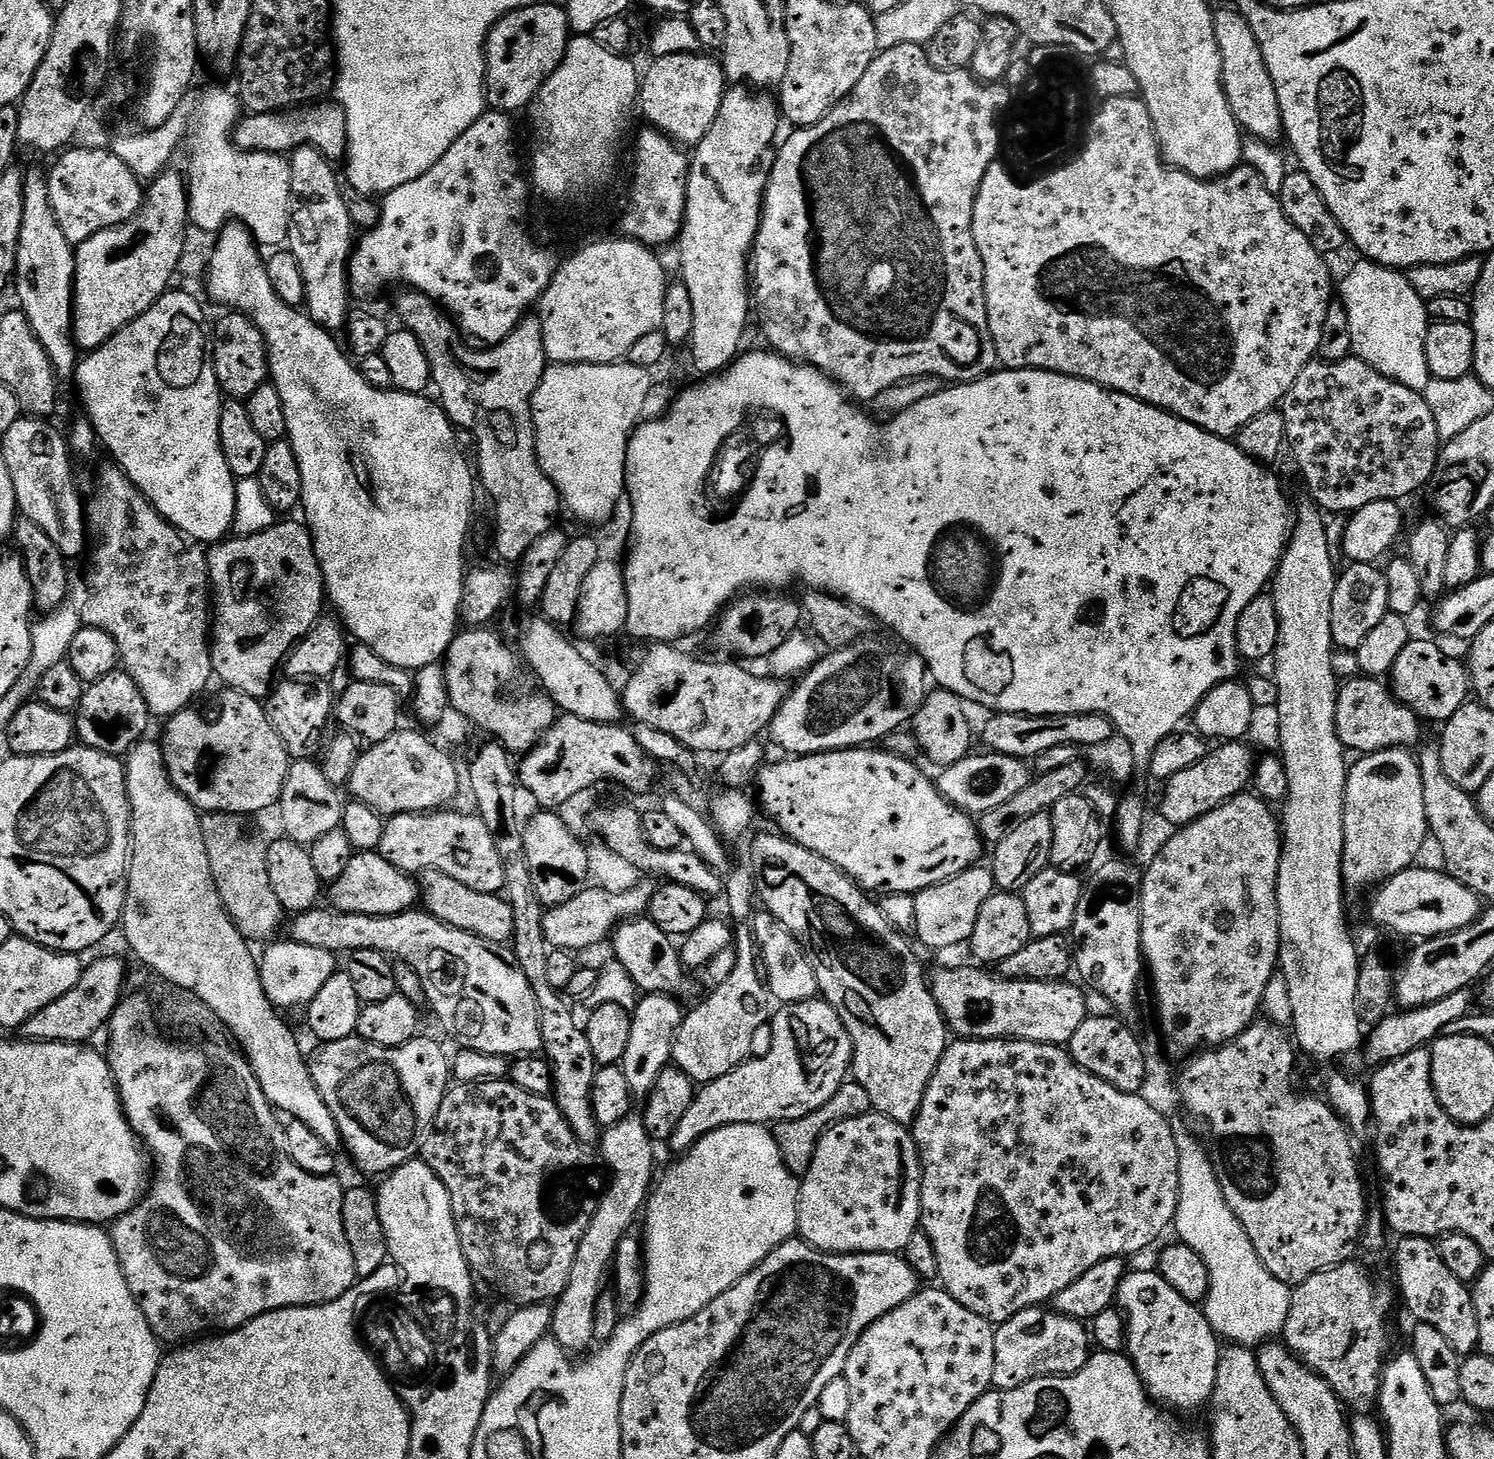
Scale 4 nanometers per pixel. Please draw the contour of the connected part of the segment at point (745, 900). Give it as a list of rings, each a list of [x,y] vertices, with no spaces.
[[[749,867],[735,868],[724,882],[724,895],[730,908],[729,917],[738,924],[733,925],[733,945],[736,954],[735,968],[730,977],[719,981],[716,987],[692,1012],[685,1015],[683,1023],[676,1033],[675,1046],[672,1048],[675,1067],[692,1079],[693,1083],[705,1084],[728,1074],[730,1070],[749,1059],[756,1034],[769,1023],[772,1014],[772,1000],[763,978],[759,963],[759,948],[756,944],[756,930],[752,919],[756,913],[756,880]]]

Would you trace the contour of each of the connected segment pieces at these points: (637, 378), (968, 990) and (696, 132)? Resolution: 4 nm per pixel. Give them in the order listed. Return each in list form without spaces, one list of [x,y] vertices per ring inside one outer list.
[[[617,362],[615,364],[552,364],[544,372],[543,380],[537,390],[532,393],[532,421],[535,424],[536,457],[539,459],[539,465],[542,466],[543,473],[554,482],[565,509],[567,511],[569,509],[580,521],[586,524],[599,526],[606,523],[615,513],[619,500],[626,494],[624,478],[628,442],[632,432],[635,431],[641,421],[643,401],[645,401],[648,390],[650,390],[650,386],[654,382],[653,376],[651,377],[650,375],[652,374],[649,369],[627,362]]]
[[[983,967],[976,968],[944,968],[935,977],[930,980],[930,987],[934,998],[940,1007],[940,1013],[944,1016],[944,1022],[948,1025],[951,1035],[962,1040],[1029,1040],[1030,1042],[1038,1042],[1039,1044],[1059,1044],[1061,1046],[1071,1045],[1074,1033],[1078,1030],[1078,1026],[1082,1026],[1082,1022],[1087,1020],[1090,1015],[1088,1009],[1088,1000],[1084,997],[1085,989],[1083,987],[1075,988],[1069,982],[1061,982],[1058,980],[1010,980],[1001,978],[999,975],[993,974],[991,971],[985,970]]]
[[[700,52],[657,56],[640,82],[638,108],[641,113],[644,111],[648,119],[645,121],[680,146],[702,142],[702,138],[706,138],[706,130],[714,126],[714,118],[718,118],[718,110],[722,106],[726,91],[724,66],[719,59],[711,60],[708,56],[711,55]]]

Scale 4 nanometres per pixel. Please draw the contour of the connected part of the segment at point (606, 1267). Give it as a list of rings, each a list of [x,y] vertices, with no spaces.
[[[640,1114],[626,1115],[617,1124],[607,1125],[598,1141],[598,1152],[602,1157],[603,1167],[610,1173],[610,1179],[607,1181],[603,1196],[600,1197],[600,1205],[594,1218],[590,1218],[590,1226],[586,1226],[586,1234],[582,1234],[582,1242],[578,1242],[578,1254],[574,1254],[574,1266],[570,1266],[570,1278],[562,1294],[554,1301],[556,1309],[551,1309],[550,1312],[551,1339],[558,1341],[569,1353],[584,1354],[593,1347],[594,1308],[597,1305],[600,1291],[606,1286],[604,1275],[607,1272],[609,1275],[616,1259],[618,1242],[622,1242],[622,1238],[633,1231],[632,1223],[635,1220],[637,1223],[654,1184],[652,1171],[656,1168],[656,1152],[652,1147],[654,1147],[652,1135],[646,1130],[644,1117]]]

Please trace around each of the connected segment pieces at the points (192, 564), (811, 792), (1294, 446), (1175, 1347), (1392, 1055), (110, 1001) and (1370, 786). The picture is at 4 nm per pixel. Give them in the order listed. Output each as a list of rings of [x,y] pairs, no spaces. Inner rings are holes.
[[[108,462],[108,465],[96,476],[96,489],[92,497],[86,500],[86,532],[90,537],[90,551],[88,556],[88,573],[84,576],[84,584],[88,587],[88,593],[80,600],[78,607],[78,619],[81,625],[98,630],[106,630],[110,638],[114,638],[114,646],[118,646],[120,655],[119,663],[123,671],[134,678],[134,686],[142,694],[149,713],[153,717],[161,716],[167,718],[180,712],[183,708],[189,707],[191,696],[196,696],[211,680],[214,680],[212,670],[212,649],[210,647],[210,581],[208,578],[208,557],[203,543],[197,542],[191,536],[186,536],[165,520],[163,514],[156,509],[141,492],[136,489],[134,482],[115,463]]]
[[[865,746],[862,748],[842,748],[835,752],[815,752],[813,756],[797,756],[795,758],[784,758],[781,764],[765,763],[756,773],[754,779],[755,786],[760,787],[759,807],[764,807],[764,812],[773,820],[780,824],[779,831],[787,836],[795,844],[801,844],[806,850],[826,858],[834,866],[838,866],[841,872],[849,876],[854,883],[869,893],[891,894],[893,892],[907,892],[915,894],[924,888],[929,888],[935,884],[940,884],[943,880],[948,880],[952,876],[957,876],[966,871],[967,868],[975,868],[981,863],[980,855],[986,851],[986,845],[981,837],[977,821],[967,812],[960,811],[954,807],[946,797],[941,794],[939,787],[913,762],[909,757],[896,756],[887,750],[881,750],[876,746]]]
[[[1349,358],[1325,362],[1313,359],[1284,395],[1282,411],[1290,456],[1292,452],[1308,483],[1307,495],[1325,513],[1351,514],[1362,510],[1362,506],[1370,506],[1370,502],[1404,502],[1424,483],[1427,485],[1438,471],[1442,441],[1424,393],[1378,374],[1378,370],[1361,360]]]
[[[1156,1270],[1129,1271],[1120,1283],[1116,1304],[1124,1314],[1126,1355],[1153,1401],[1180,1412],[1192,1412],[1203,1404],[1205,1407],[1216,1389],[1222,1344],[1203,1311],[1182,1298]]]
[[[1472,988],[1458,990],[1458,994],[1450,994],[1450,998],[1442,998],[1438,1002],[1430,1002],[1421,1008],[1396,1010],[1384,1017],[1375,1025],[1372,1037],[1367,1037],[1368,1060],[1372,1066],[1387,1064],[1390,1060],[1397,1060],[1419,1048],[1428,1048],[1437,1037],[1445,1035],[1453,1026],[1459,1025],[1463,1016],[1473,1011],[1472,1003],[1478,996]]]
[[[104,956],[85,967],[74,990],[62,994],[58,1002],[50,1002],[22,1026],[27,1039],[49,1044],[84,1044],[96,1031],[111,1021],[112,1011],[120,1005],[124,988],[124,964],[116,956]]]
[[[1387,748],[1361,755],[1357,760],[1360,761],[1348,769],[1344,795],[1344,886],[1349,893],[1379,886],[1391,876],[1413,867],[1419,861],[1416,859],[1424,848],[1424,839],[1427,841],[1430,836],[1419,759],[1407,748]]]

